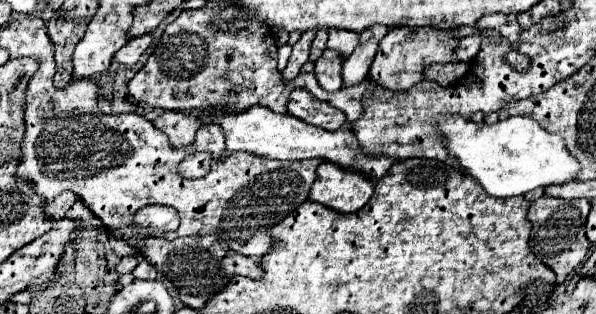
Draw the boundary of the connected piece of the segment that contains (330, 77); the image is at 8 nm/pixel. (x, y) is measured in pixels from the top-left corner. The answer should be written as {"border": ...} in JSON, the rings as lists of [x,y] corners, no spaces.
{"border":[[[325,50],[315,62],[315,76],[323,90],[337,92],[341,88],[341,58],[333,50]]]}

